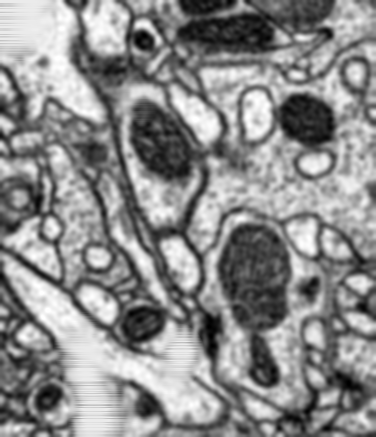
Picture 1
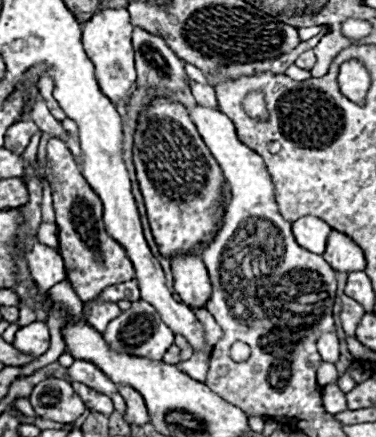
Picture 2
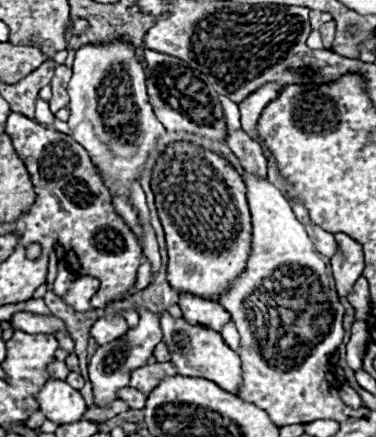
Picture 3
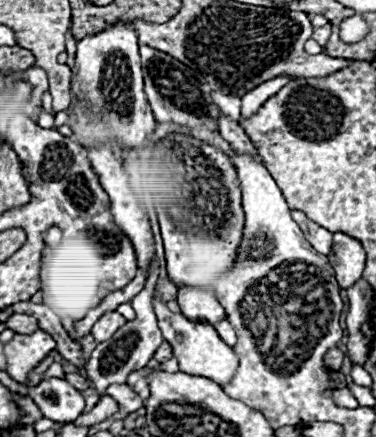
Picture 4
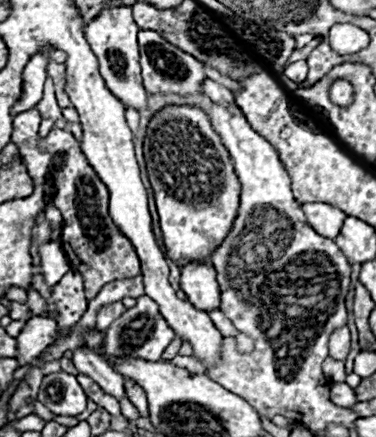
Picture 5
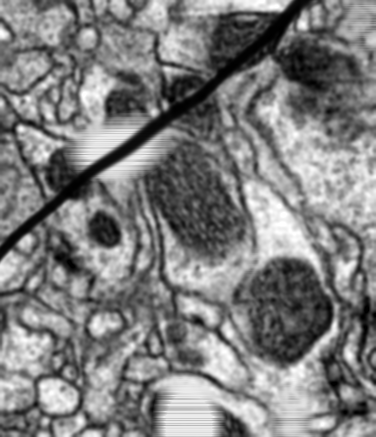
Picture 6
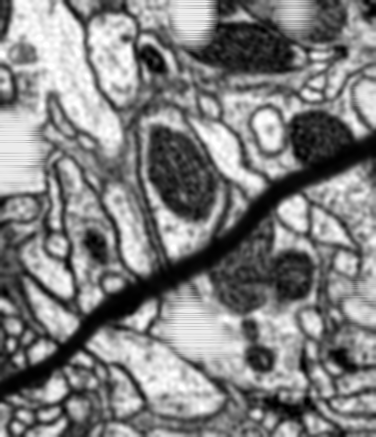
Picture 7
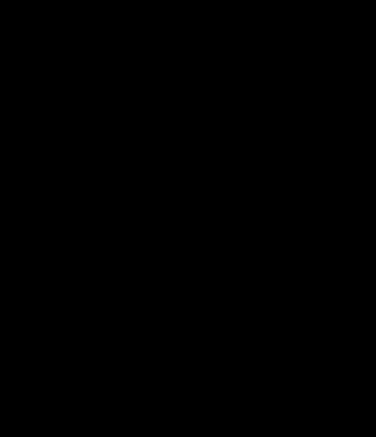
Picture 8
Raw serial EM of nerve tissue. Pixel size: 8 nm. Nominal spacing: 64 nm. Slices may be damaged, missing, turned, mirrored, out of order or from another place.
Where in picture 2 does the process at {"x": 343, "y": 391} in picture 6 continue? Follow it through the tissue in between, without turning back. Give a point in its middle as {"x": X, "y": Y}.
{"x": 335, "y": 403}

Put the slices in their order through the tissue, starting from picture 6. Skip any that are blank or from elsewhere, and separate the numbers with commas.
6, 3, 4, 5, 2, 7, 1

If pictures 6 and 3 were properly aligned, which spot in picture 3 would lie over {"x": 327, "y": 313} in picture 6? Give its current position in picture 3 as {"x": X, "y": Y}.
{"x": 331, "y": 318}

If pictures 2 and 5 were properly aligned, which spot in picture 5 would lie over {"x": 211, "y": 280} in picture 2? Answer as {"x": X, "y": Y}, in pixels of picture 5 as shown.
{"x": 215, "y": 275}

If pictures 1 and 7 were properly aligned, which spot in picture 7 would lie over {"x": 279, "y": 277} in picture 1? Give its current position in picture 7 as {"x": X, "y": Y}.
{"x": 266, "y": 256}

